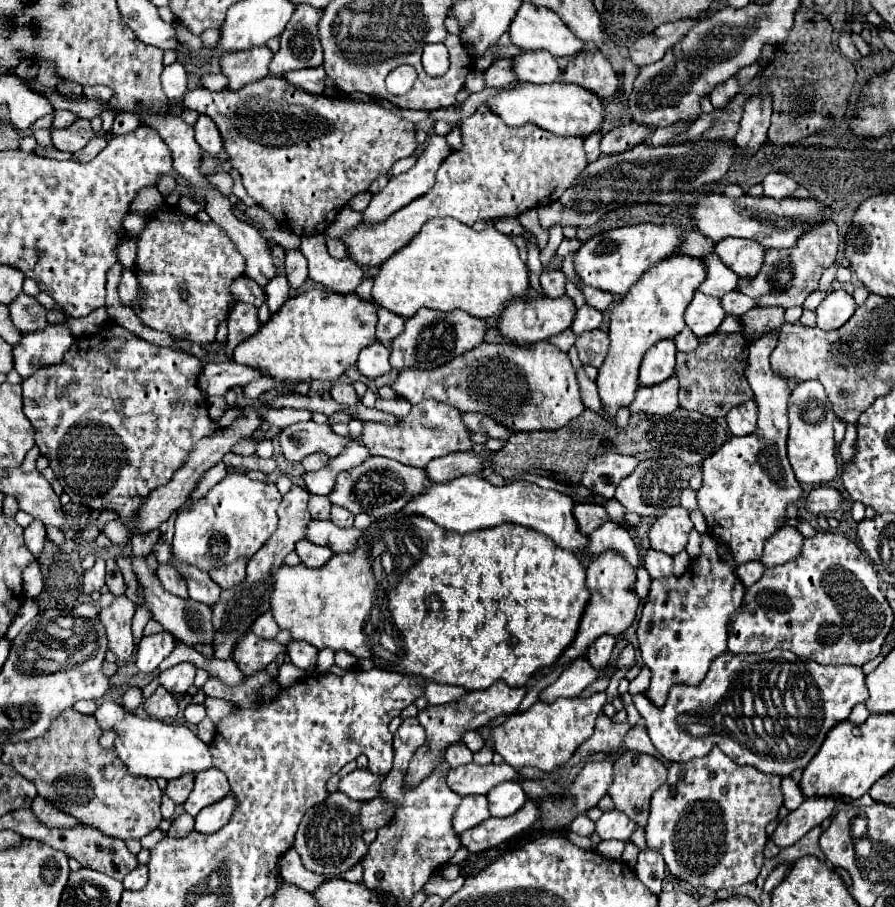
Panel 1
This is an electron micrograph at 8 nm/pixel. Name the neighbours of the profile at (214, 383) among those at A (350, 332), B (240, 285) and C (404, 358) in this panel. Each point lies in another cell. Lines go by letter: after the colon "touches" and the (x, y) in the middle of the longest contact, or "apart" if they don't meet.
A: touches (249, 366)
B: apart
C: apart

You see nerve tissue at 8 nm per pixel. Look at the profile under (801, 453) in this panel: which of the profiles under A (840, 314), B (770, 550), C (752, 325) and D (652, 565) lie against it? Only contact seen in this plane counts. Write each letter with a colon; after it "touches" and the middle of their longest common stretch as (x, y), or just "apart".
A: apart
B: apart
C: apart
D: apart

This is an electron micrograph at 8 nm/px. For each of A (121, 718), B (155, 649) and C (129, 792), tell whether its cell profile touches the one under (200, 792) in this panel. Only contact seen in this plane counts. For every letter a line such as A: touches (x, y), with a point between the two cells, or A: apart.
A: touches (203, 769)
B: apart
C: apart

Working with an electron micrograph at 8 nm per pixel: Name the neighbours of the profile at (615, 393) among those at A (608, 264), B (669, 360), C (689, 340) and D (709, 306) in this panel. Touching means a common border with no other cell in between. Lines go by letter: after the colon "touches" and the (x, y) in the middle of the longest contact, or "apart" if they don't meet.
A: touches (647, 270)
B: touches (643, 357)
C: touches (679, 331)
D: touches (687, 307)

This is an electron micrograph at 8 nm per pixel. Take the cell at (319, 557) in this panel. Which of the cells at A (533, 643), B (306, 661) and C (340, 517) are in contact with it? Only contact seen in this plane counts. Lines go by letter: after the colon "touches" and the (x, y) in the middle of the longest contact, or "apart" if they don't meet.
A: touches (317, 567)
B: apart
C: apart

